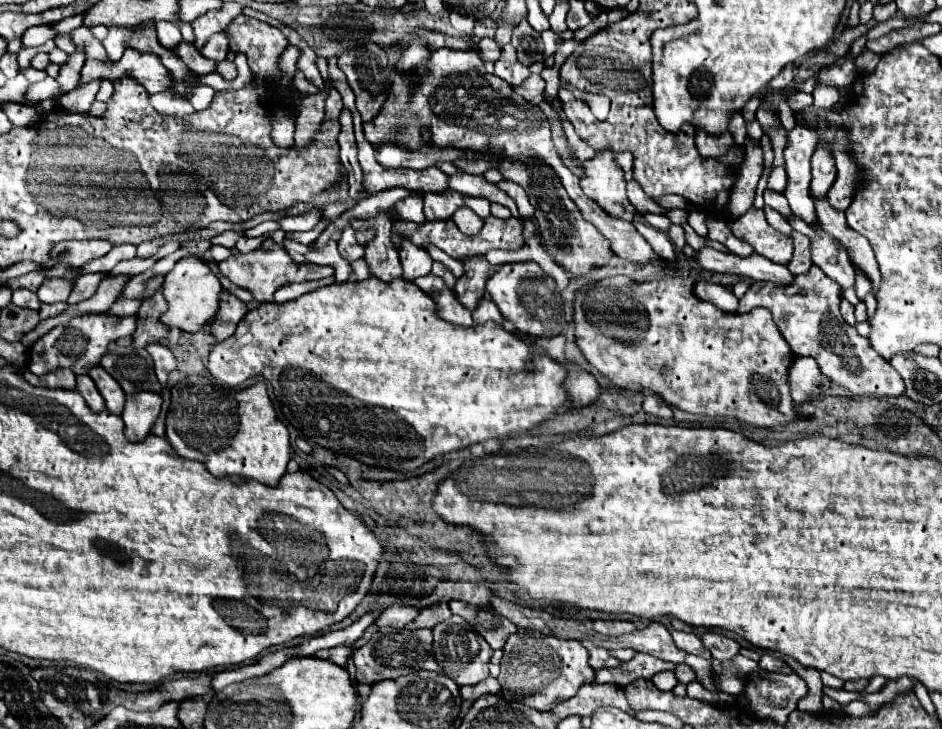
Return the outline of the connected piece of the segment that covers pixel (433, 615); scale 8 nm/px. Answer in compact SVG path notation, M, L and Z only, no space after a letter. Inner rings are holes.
M435 603L431 607L421 609L421 613L405 629L409 629L409 631L417 631L417 629L425 629L425 627L431 629L431 627L435 627L437 623L441 623L449 617L451 617L449 605L447 603Z

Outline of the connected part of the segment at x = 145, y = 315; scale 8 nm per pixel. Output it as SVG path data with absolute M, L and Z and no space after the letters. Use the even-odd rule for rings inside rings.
M157 291L153 297L145 299L141 309L137 311L137 331L131 335L133 343L131 347L143 349L149 343L159 343L161 337L167 335L169 327L159 321L159 317L167 311L167 301L161 291Z

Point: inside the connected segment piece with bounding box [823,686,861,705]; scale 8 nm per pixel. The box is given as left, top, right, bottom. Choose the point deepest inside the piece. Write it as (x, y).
(841, 696)

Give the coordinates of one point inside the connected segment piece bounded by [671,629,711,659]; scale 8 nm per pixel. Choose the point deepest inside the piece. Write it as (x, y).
(690, 643)

